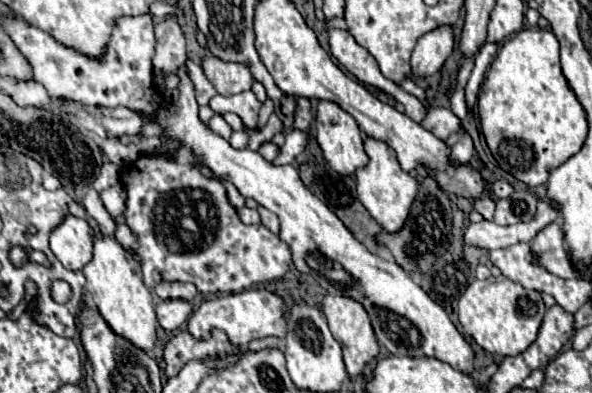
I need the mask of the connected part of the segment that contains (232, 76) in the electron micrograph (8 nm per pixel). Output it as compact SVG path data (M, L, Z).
M207 55L201 59L201 67L219 95L237 95L245 89L251 89L253 85L251 71L241 63L225 63L217 57Z

